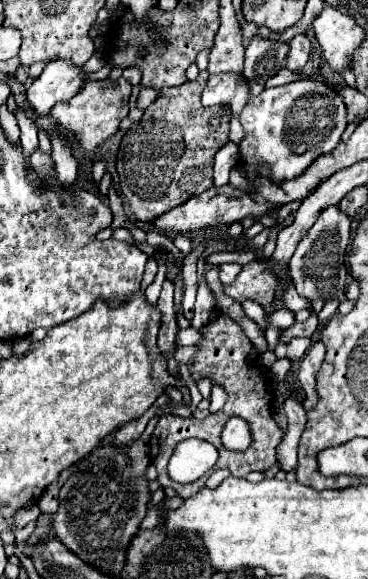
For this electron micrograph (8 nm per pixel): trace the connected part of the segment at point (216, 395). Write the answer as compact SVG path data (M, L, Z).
M213 386L213 390L211 390L211 406L209 406L209 412L213 414L213 412L221 410L221 408L225 406L225 402L227 402L227 392L225 392L225 388L223 388L223 386Z

